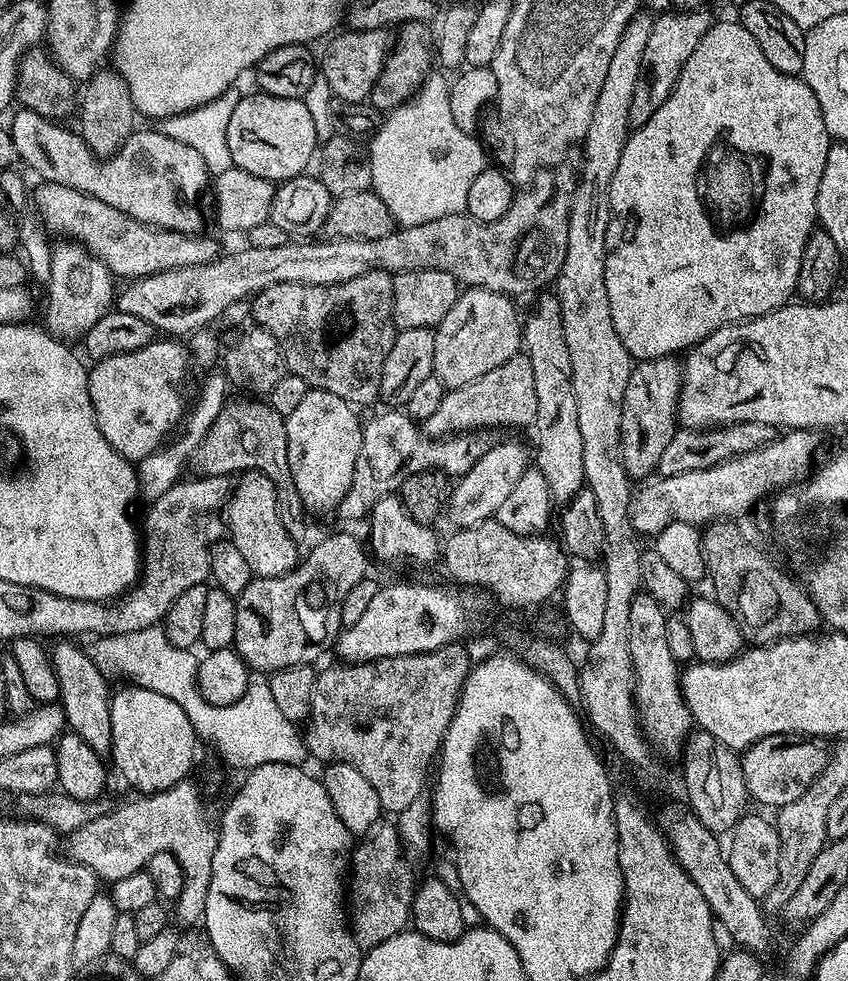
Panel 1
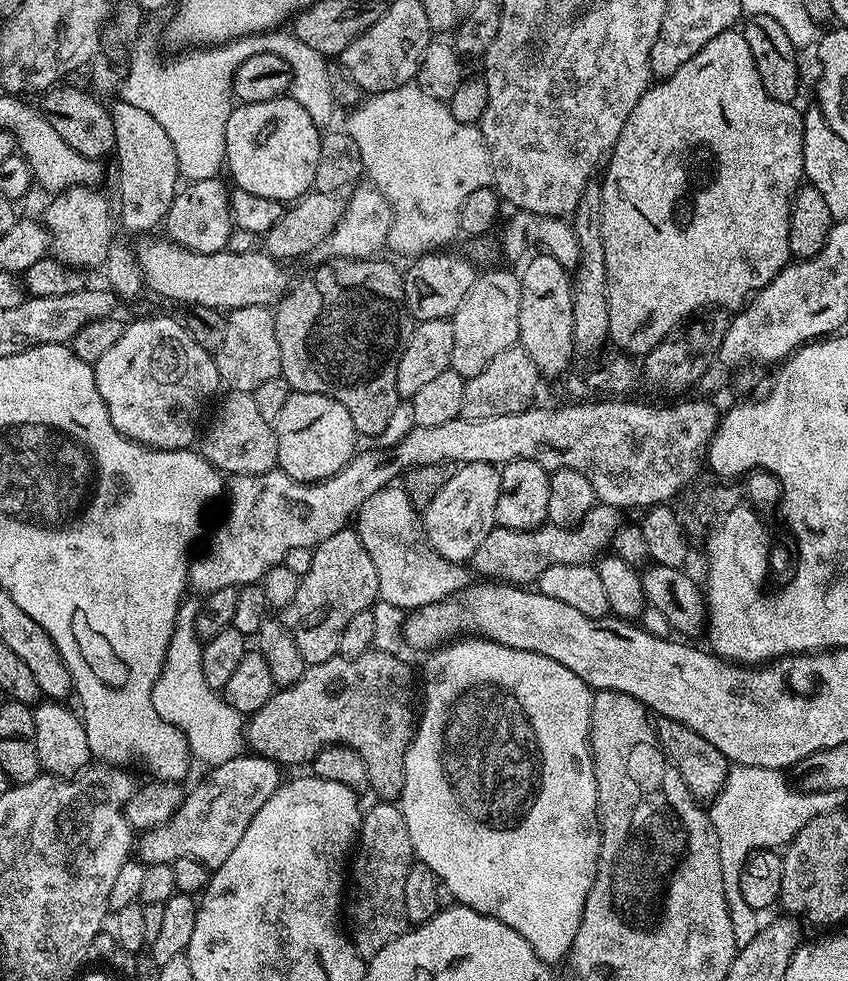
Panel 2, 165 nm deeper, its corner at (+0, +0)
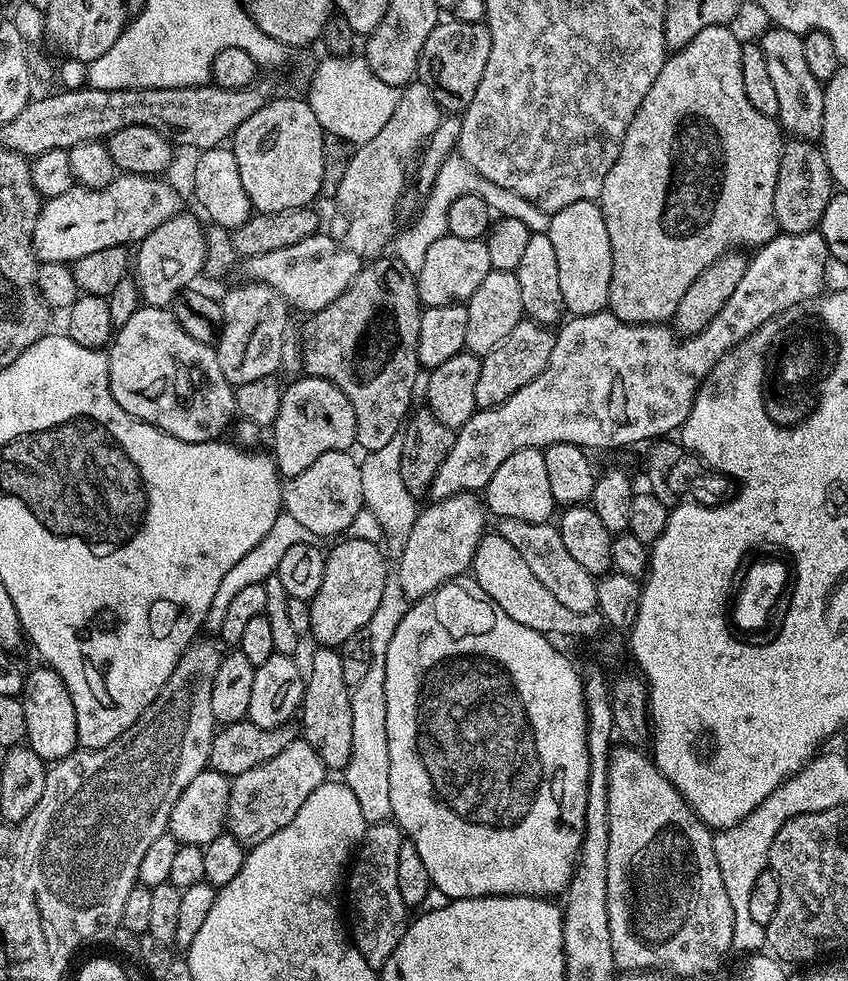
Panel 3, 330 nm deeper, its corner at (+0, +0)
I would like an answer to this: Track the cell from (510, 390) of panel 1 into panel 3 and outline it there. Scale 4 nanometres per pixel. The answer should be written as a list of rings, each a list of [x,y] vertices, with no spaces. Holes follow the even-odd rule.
[[[527,318],[520,320],[505,340],[494,350],[487,352],[480,361],[482,375],[478,377],[478,386],[474,389],[477,409],[498,406],[506,402],[510,394],[518,394],[522,386],[534,382],[534,378],[538,378],[538,374],[546,370],[546,362],[550,362],[555,341],[556,332],[551,327]]]

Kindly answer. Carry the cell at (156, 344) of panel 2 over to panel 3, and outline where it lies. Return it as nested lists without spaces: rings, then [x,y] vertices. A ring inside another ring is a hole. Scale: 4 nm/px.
[[[140,306],[127,319],[126,324],[117,327],[107,349],[108,377],[114,402],[134,418],[178,438],[182,442],[201,444],[207,440],[223,437],[232,416],[237,415],[234,385],[222,374],[218,366],[216,349],[213,345],[194,342],[172,316],[168,308]]]

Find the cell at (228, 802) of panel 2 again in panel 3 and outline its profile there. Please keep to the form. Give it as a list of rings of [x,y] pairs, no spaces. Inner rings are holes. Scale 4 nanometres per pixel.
[[[303,738],[293,740],[290,746],[286,746],[286,750],[282,750],[282,754],[270,758],[270,762],[262,762],[258,766],[254,766],[254,770],[246,770],[246,774],[231,777],[227,831],[245,846],[266,842],[266,838],[270,838],[270,834],[278,834],[278,830],[282,830],[282,826],[291,822],[294,814],[298,814],[298,810],[302,810],[302,802],[306,802],[306,798],[310,798],[310,794],[314,794],[314,790],[318,790],[318,786],[324,783],[325,779],[324,763],[322,758],[318,758],[314,746],[310,746]]]

